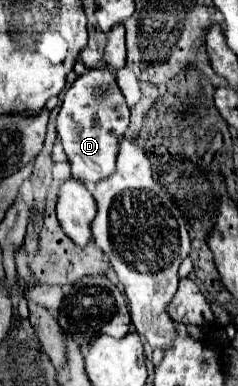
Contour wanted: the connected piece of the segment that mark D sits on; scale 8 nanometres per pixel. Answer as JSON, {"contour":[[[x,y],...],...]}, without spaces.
{"contour":[[[97,68],[81,74],[65,92],[57,114],[57,134],[71,164],[71,176],[83,184],[97,184],[115,172],[115,156],[119,154],[119,138],[129,126],[129,108],[117,88],[111,70]]]}

